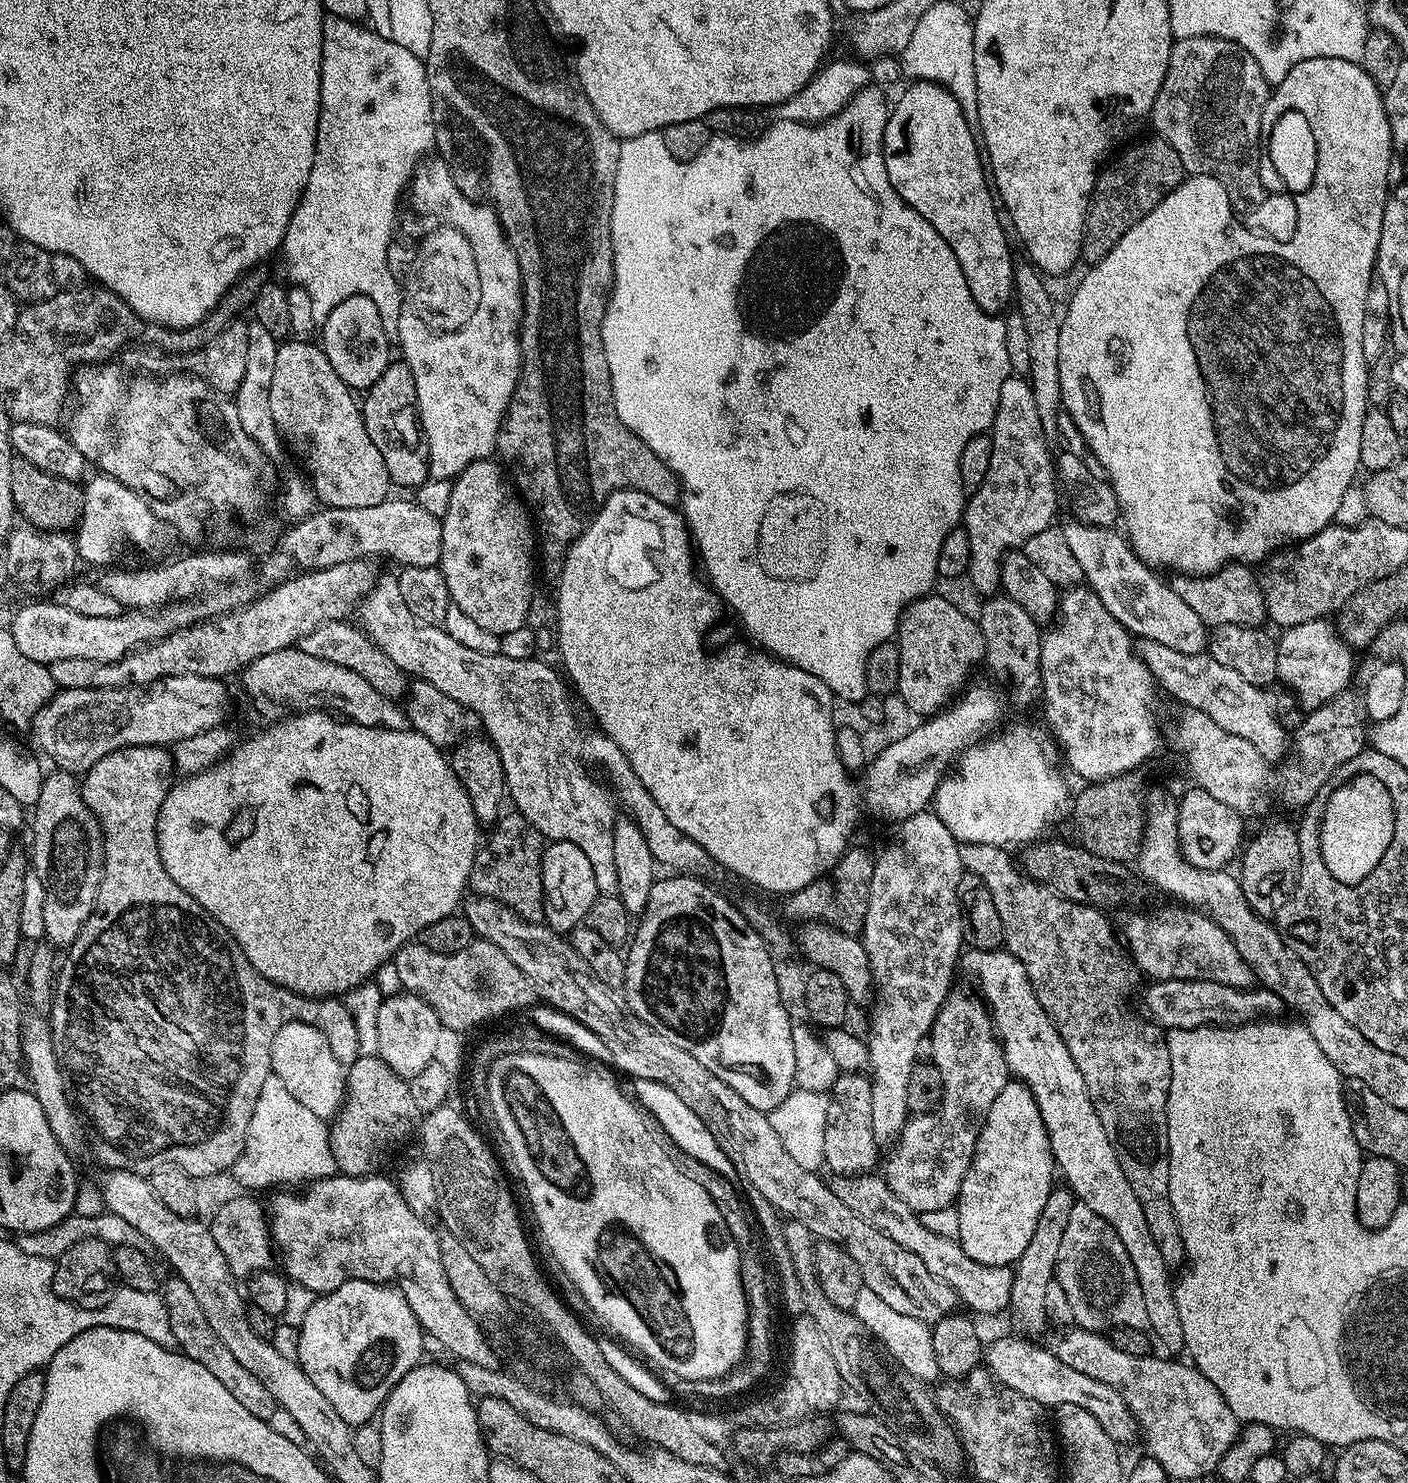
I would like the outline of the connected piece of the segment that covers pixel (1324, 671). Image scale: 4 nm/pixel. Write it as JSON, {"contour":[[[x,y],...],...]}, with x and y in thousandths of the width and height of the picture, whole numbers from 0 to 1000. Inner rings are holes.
{"contour":[[[938,417],[925,419],[918,423],[911,424],[908,427],[907,459],[914,464],[927,479],[935,478],[945,473],[948,469],[958,466],[962,459],[961,438],[949,426],[945,417]]]}

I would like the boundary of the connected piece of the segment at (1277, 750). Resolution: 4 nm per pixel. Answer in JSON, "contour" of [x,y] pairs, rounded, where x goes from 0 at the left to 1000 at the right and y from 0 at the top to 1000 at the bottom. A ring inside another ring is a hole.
{"contour":[[[810,432],[808,441],[817,452],[822,462],[827,464],[842,477],[854,479],[868,490],[868,492],[874,492],[874,495],[879,495],[879,498],[885,498],[893,508],[901,514],[909,512],[912,506],[916,504],[916,494],[905,484],[903,473],[898,465],[891,463],[879,454],[868,449],[862,443],[852,440],[851,441],[839,441],[839,438],[831,438],[831,436],[825,436],[825,433]]]}

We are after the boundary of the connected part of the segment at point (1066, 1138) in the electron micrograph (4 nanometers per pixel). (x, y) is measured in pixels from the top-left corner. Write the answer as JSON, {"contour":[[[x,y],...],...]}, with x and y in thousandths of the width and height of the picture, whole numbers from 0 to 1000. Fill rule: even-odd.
{"contour":[[[688,641],[683,645],[683,653],[688,655],[693,655],[693,658],[696,660],[695,671],[700,678],[703,680],[705,689],[707,691],[707,698],[710,702],[711,707],[713,707],[714,715],[716,717],[716,722],[725,731],[729,732],[733,736],[733,740],[737,743],[737,748],[740,751],[740,757],[744,763],[746,771],[747,773],[747,780],[750,782],[752,792],[759,794],[758,800],[760,802],[765,810],[771,813],[774,813],[774,816],[777,816],[777,819],[780,819],[783,821],[786,821],[786,824],[788,824],[788,827],[791,827],[791,831],[794,832],[794,835],[797,835],[797,840],[800,840],[800,846],[803,846],[803,851],[805,859],[808,862],[808,867],[811,867],[811,878],[814,881],[814,889],[815,889],[815,895],[817,900],[820,902],[827,909],[830,909],[830,912],[835,913],[835,911],[839,911],[841,909],[841,900],[839,900],[839,889],[837,889],[837,879],[834,878],[834,860],[828,854],[828,851],[825,848],[825,843],[822,843],[822,837],[820,837],[820,832],[817,832],[817,827],[814,827],[814,821],[811,819],[811,813],[808,811],[808,807],[805,805],[805,802],[803,802],[803,797],[800,797],[800,792],[797,792],[797,786],[793,780],[791,773],[788,770],[788,767],[786,767],[786,762],[783,762],[783,754],[780,754],[780,751],[777,748],[777,743],[774,743],[774,738],[771,735],[771,727],[768,727],[768,722],[766,722],[766,719],[763,717],[763,713],[760,713],[760,708],[757,708],[757,703],[754,703],[754,700],[751,697],[751,695],[747,690],[746,686],[743,684],[743,681],[740,681],[740,676],[737,676],[737,673],[734,670],[734,668],[732,665],[732,659],[729,657],[727,650],[723,649],[723,646],[720,646],[719,643],[715,641],[705,641],[703,642],[697,642],[695,641]]]}

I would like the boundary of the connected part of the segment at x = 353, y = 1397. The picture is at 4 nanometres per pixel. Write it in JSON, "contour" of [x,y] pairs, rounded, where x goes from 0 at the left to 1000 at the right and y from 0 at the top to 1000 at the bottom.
{"contour":[[[249,863],[240,867],[240,870],[225,873],[214,889],[212,900],[209,914],[213,923],[219,927],[220,932],[223,932],[223,935],[226,935],[226,937],[229,937],[232,945],[234,945],[241,955],[251,962],[262,960],[269,953],[278,936],[299,919],[300,914],[298,914],[303,904],[303,899],[287,873],[280,867],[259,863]]]}

